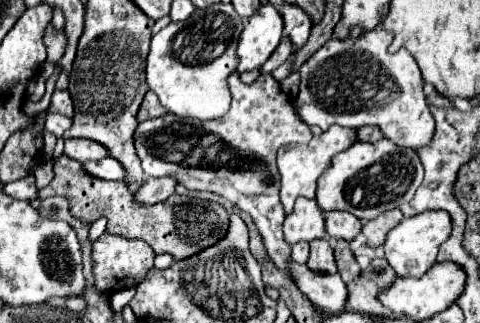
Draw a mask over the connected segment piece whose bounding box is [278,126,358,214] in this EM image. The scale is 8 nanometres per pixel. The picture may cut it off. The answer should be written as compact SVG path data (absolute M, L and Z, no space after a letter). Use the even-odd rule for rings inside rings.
M334 126L334 128L326 130L326 132L322 132L320 136L314 136L308 144L288 144L288 146L282 146L278 150L278 170L280 170L280 176L282 176L280 198L282 198L286 214L292 212L294 200L298 196L306 196L306 198L316 196L318 178L326 172L326 168L330 168L332 158L336 154L340 154L342 150L350 148L354 142L358 142L358 130Z

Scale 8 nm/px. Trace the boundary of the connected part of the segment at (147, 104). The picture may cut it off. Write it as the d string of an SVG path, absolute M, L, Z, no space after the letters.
M146 92L144 102L142 102L142 106L140 106L140 112L138 112L138 122L148 120L148 118L158 118L158 116L160 116L158 98L154 96L154 92Z

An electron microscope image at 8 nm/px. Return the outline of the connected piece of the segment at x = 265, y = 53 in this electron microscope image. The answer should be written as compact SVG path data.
M272 4L260 6L240 34L238 42L238 72L262 68L282 38L282 16Z

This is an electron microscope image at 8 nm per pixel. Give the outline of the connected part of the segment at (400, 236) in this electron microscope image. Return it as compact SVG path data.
M428 210L412 218L404 218L396 228L388 232L388 238L384 242L386 260L396 270L396 274L402 278L424 276L434 266L438 248L442 246L442 242L450 238L450 232L452 232L452 218L444 210Z

